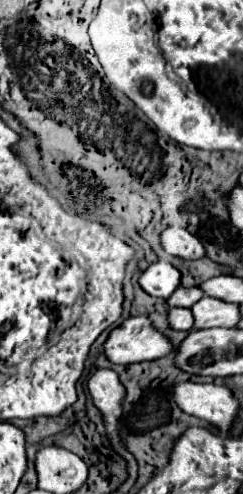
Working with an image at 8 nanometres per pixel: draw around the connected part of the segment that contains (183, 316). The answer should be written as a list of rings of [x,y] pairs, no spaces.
[[[171,308],[169,324],[175,330],[189,330],[193,328],[193,312],[189,308]]]

